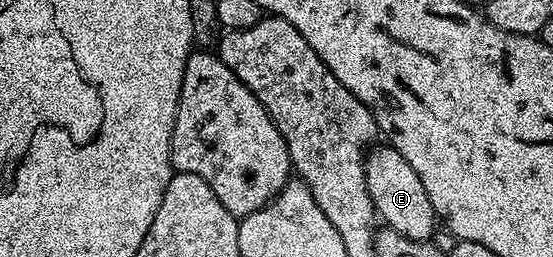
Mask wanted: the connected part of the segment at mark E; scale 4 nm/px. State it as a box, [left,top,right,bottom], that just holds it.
[364,147,438,241]

